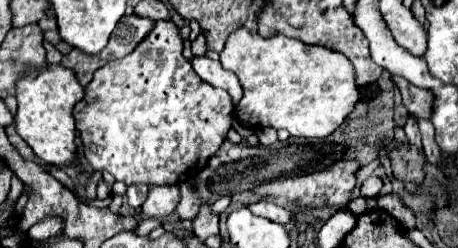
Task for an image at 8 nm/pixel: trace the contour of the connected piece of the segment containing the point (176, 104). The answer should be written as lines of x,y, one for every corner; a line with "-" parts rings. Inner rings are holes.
156,20
152,32
124,58
112,60
108,64
104,64
102,68
96,70
92,82
84,88
84,98
74,106
74,120
76,120
76,128
80,132
80,140
82,140
82,152
86,162
92,166
92,170
98,172
110,172
118,182
124,182
126,186
130,184
146,184
146,186
176,186
182,182
192,180
210,160
210,156
220,148
220,144
226,140
226,132
232,126
232,98
228,96
228,92
210,86
208,82
200,80
200,76
196,76
196,72
192,72
192,64
182,56
182,36
180,36
180,28
172,22
172,20

